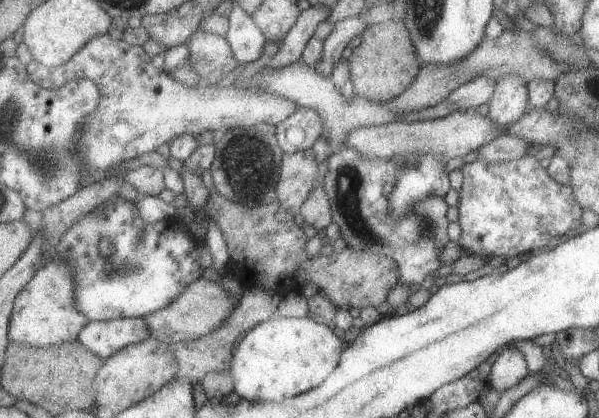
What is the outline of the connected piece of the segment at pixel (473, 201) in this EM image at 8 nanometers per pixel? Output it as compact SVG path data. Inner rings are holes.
M530 154L508 162L489 163L478 158L474 163L464 164L461 171L462 187L457 205L460 237L457 242L466 254L486 259L498 256L505 261L519 253L544 249L550 239L560 239L565 237L566 231L582 227L580 216L583 209L574 200L569 185L553 181Z

